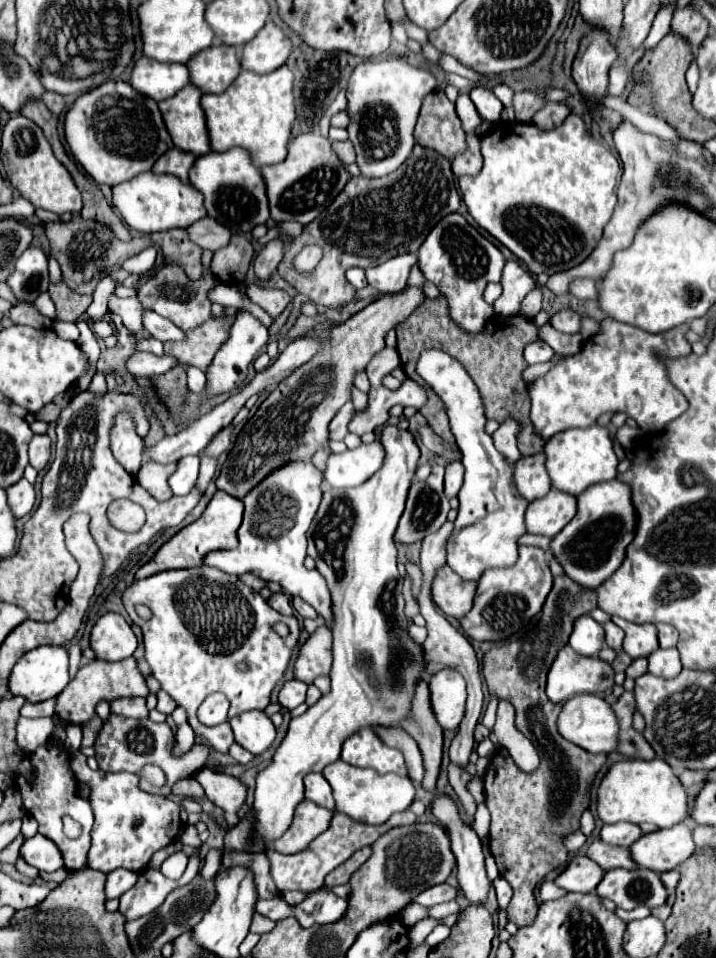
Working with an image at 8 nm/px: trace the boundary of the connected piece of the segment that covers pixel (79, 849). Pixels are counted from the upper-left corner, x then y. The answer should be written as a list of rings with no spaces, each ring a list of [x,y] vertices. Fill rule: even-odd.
[[[49,741],[45,747],[37,749],[33,757],[25,757],[25,761],[19,767],[19,777],[15,783],[23,795],[25,809],[39,821],[39,833],[55,841],[55,845],[63,853],[65,869],[67,871],[87,869],[87,851],[89,851],[89,841],[91,841],[89,833],[93,827],[93,811],[91,811],[89,801],[81,799],[77,793],[77,779],[73,777],[73,771],[71,771],[69,753],[61,745],[55,745]],[[33,759],[35,759],[35,773],[33,773]],[[63,815],[71,815],[75,821],[83,825],[83,833],[79,839],[69,839],[63,833],[63,821],[61,821]]]

